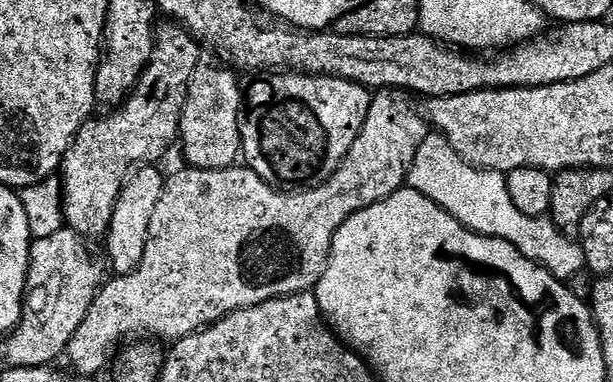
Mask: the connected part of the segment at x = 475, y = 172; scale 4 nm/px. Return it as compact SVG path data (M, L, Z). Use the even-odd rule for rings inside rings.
M429 134L422 146L418 146L418 154L414 154L406 184L418 190L418 194L430 198L430 202L434 202L470 231L508 242L554 278L572 282L580 271L585 271L584 248L580 243L569 233L558 230L556 223L548 216L522 214L522 210L518 210L510 198L505 173L475 168L466 163L442 135Z

